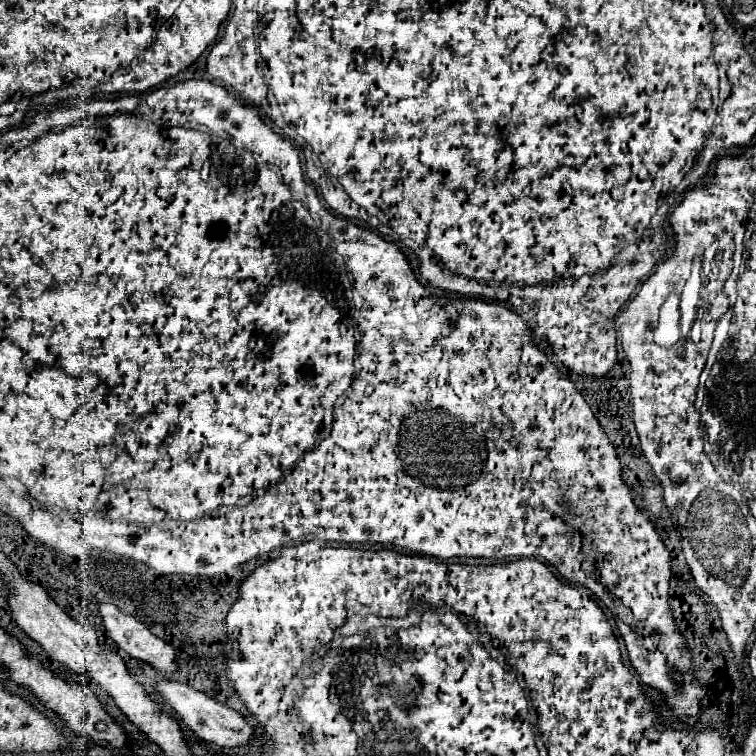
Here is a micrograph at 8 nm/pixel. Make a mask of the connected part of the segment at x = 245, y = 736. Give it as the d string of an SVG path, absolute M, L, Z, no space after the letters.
M160 680L158 684L154 684L154 688L160 692L162 700L178 714L178 718L192 730L196 732L202 740L216 744L216 746L226 746L226 748L234 748L234 746L246 746L252 736L254 736L254 726L236 710L230 710L228 706L208 698L206 694L194 690L188 684L180 684L180 682L168 682L168 680Z

